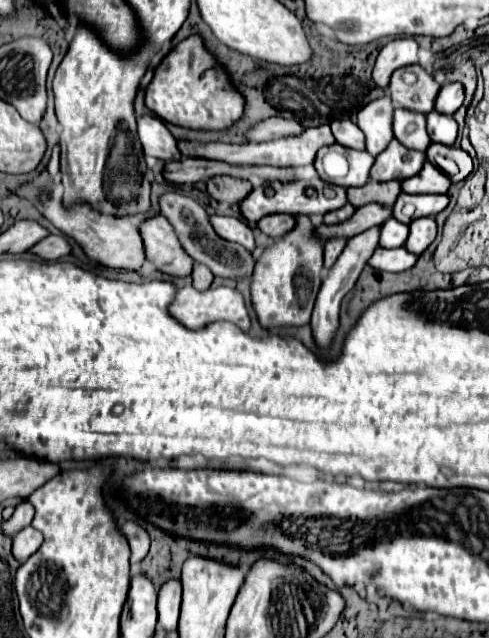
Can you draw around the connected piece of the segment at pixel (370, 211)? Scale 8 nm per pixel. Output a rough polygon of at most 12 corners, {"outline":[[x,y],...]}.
{"outline":[[368,203],[348,223],[320,225],[320,235],[350,239],[382,225],[392,207]]}

